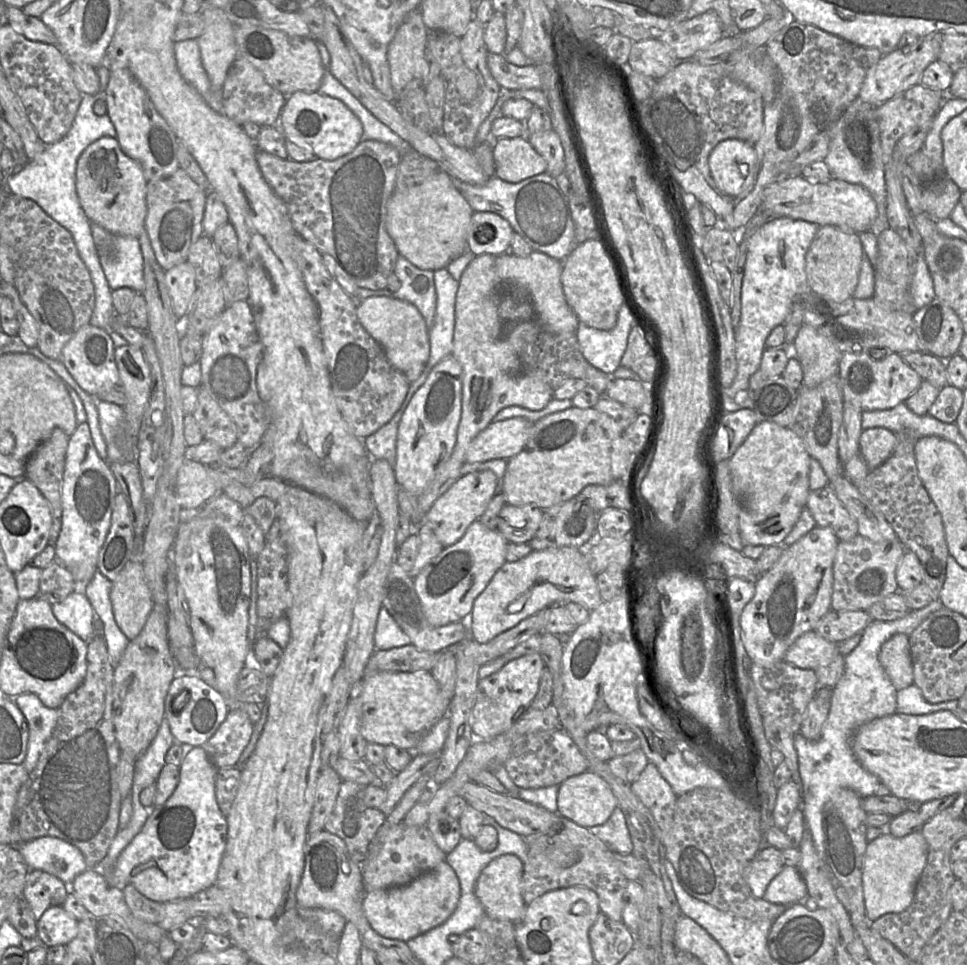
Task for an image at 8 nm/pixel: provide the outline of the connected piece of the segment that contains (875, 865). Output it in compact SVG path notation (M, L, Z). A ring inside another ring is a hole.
M885 831L880 837L868 842L863 860L863 892L865 911L869 923L876 921L886 913L900 913L907 909L913 901L917 882L927 862L928 844L920 832L914 832L901 838Z

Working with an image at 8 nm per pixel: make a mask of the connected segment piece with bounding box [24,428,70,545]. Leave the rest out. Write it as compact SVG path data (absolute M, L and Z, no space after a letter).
M55 428L51 436L30 455L25 467L24 478L31 481L49 503L52 518L49 544L52 545L61 530L61 488L69 439L65 432Z

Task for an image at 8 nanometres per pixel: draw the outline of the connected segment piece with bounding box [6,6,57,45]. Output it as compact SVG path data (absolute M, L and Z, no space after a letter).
M6 6L8 23L19 33L31 41L56 44L57 40L40 18L26 15L22 9Z

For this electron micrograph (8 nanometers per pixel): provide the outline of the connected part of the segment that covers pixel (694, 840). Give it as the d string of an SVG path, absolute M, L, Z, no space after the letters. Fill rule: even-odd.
M699 787L677 797L672 827L664 835L663 851L664 858L672 863L680 884L694 898L738 917L752 921L774 921L790 905L774 904L763 898L755 898L744 879L744 870L764 845L766 843L761 830L758 804L743 795L736 797L730 790Z

